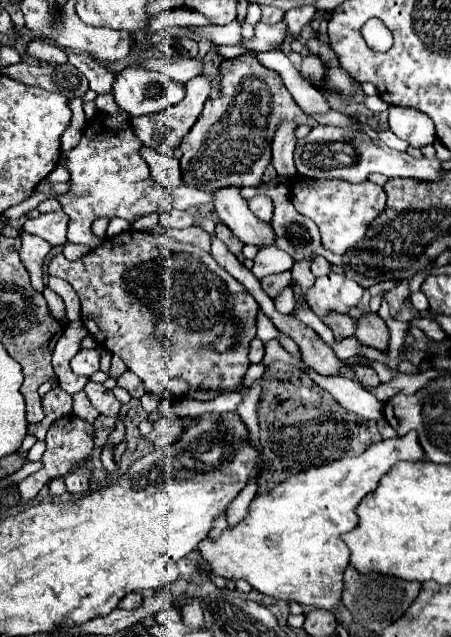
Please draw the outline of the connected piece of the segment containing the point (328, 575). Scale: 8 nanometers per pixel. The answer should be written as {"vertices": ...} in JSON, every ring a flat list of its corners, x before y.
{"vertices":[[410,431,400,438,380,440,356,458,342,458,318,468,308,468,298,474,292,474,266,494,256,496,248,506,248,514,236,526,224,528,224,534,220,534,218,538,202,540,198,544,198,552,214,576,222,576,224,580,232,582,246,580,254,590,258,590,264,596,298,602,302,606,332,610,336,614,344,590,342,574,350,562,350,550,340,536,356,528,356,506,368,492,376,490,380,478,386,472,390,472,390,468,400,460,424,460,424,452,418,444,416,432]]}

